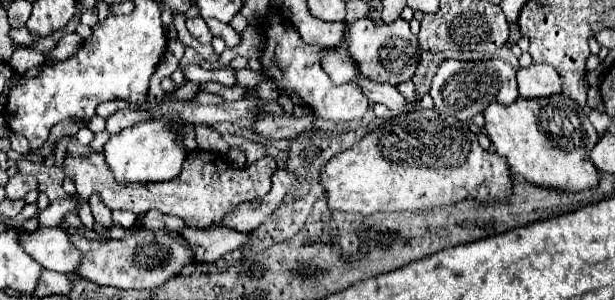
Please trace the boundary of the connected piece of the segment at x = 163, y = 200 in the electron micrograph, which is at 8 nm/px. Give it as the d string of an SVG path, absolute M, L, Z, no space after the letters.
M191 151L183 163L181 175L177 175L171 181L161 183L145 183L145 185L121 185L119 181L113 181L113 173L105 167L105 157L99 153L91 153L87 157L79 155L67 155L63 171L65 175L73 177L77 193L85 199L89 199L93 193L99 193L103 203L109 209L125 209L133 211L137 217L143 217L151 209L159 209L165 215L175 215L183 219L187 227L193 229L205 229L211 223L219 221L223 215L227 215L231 209L235 209L243 201L253 201L257 197L263 197L271 189L271 175L275 173L277 165L273 157L263 157L251 167L245 165L241 169L231 167L223 155L219 153L207 153L207 151Z

